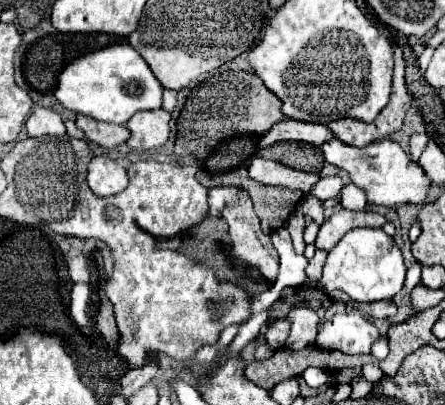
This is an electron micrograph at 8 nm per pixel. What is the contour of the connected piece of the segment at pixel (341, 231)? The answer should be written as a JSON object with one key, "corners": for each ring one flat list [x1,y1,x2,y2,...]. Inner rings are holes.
{"corners":[[340,209,336,213,332,213,324,225,320,227,318,231,318,237,316,237,316,247,318,249,326,249,330,251,332,247,338,245,338,241,354,227,382,227,386,223,385,217,382,217,380,213,376,211,368,211,368,209,362,209,362,211,350,211,350,209]]}

